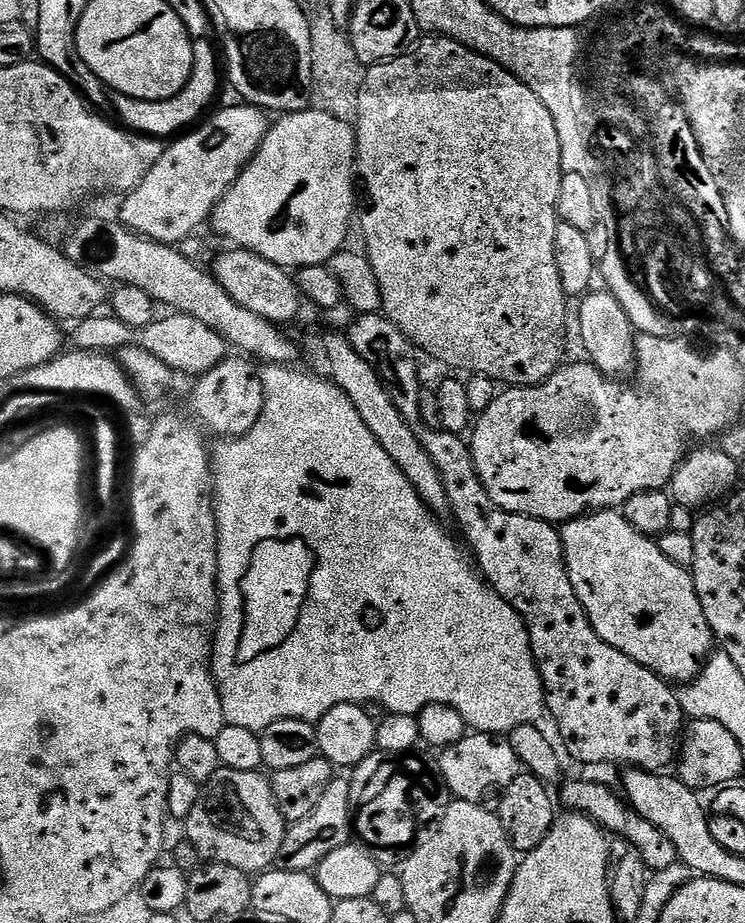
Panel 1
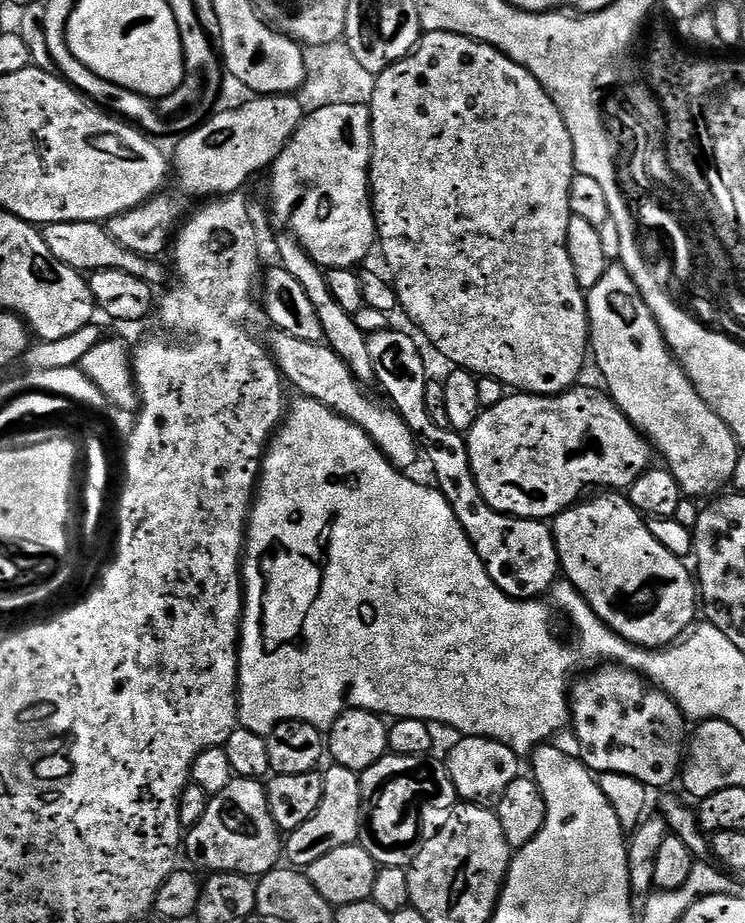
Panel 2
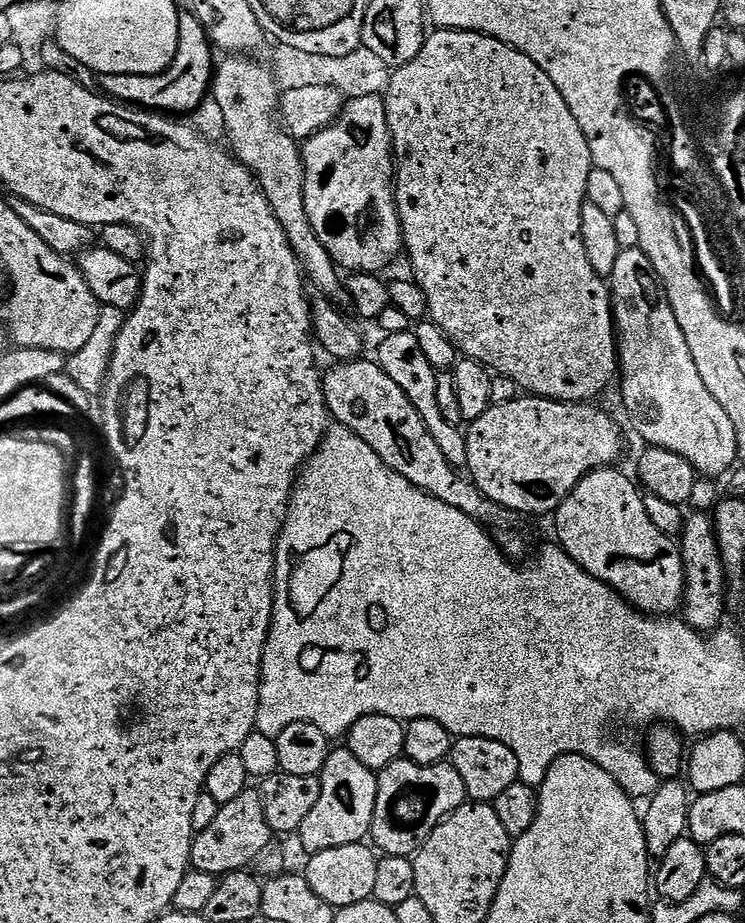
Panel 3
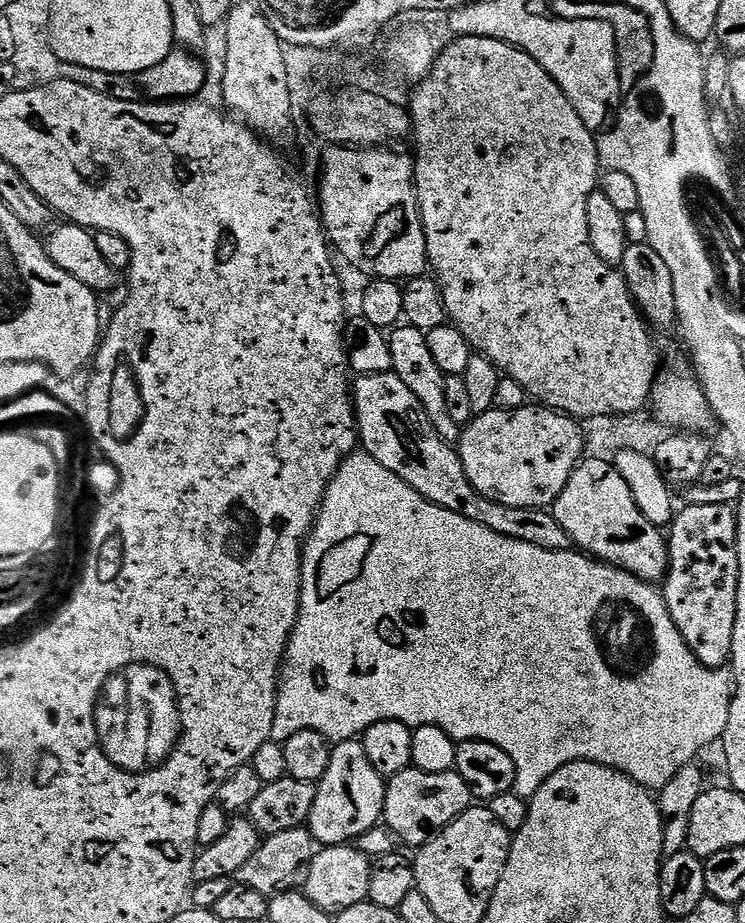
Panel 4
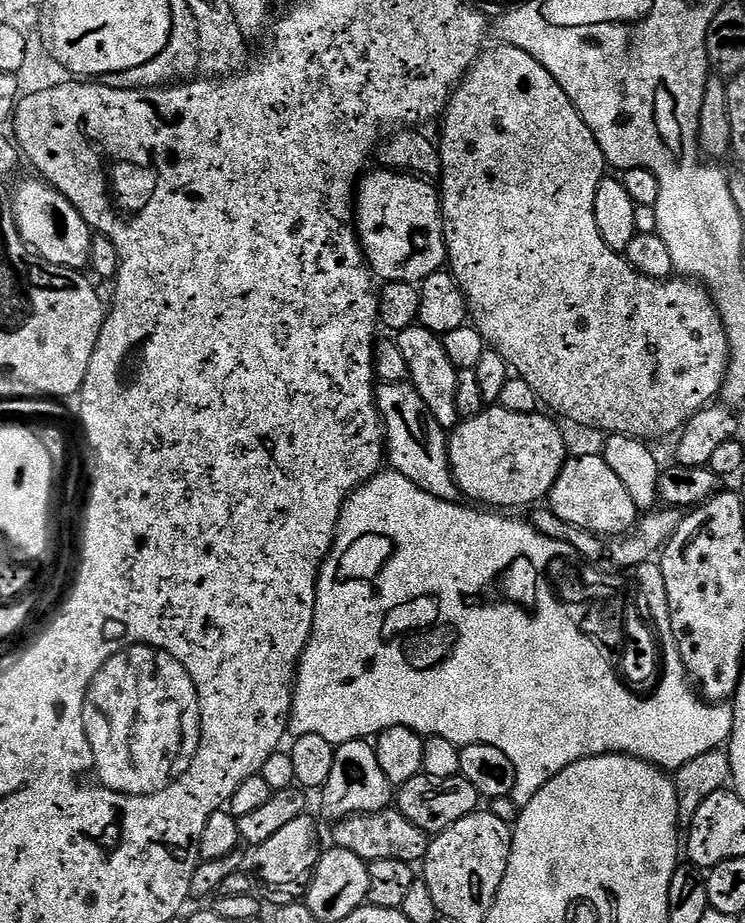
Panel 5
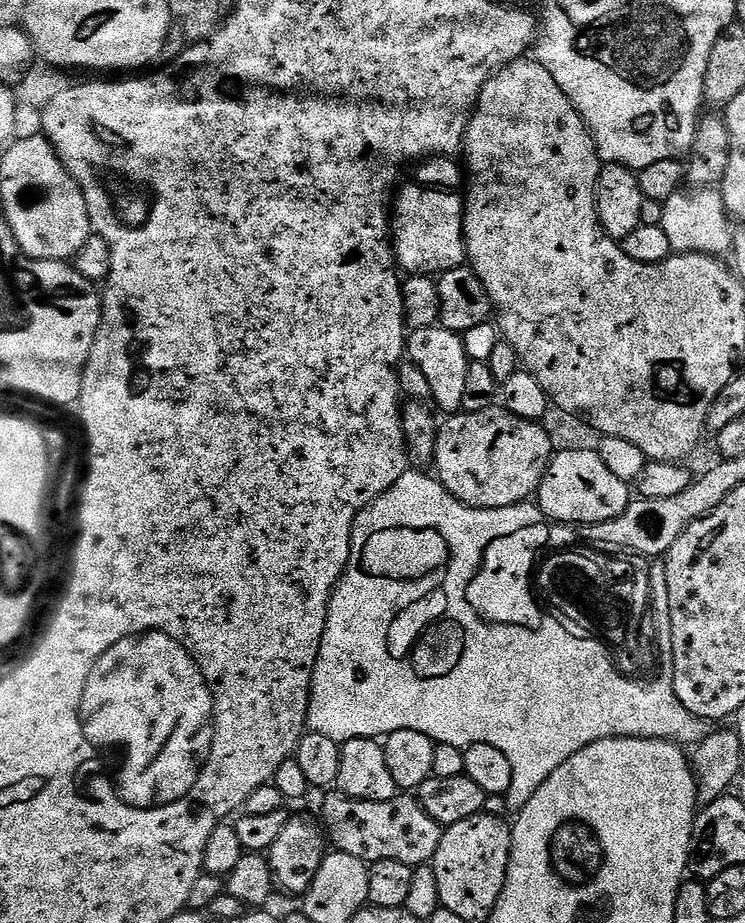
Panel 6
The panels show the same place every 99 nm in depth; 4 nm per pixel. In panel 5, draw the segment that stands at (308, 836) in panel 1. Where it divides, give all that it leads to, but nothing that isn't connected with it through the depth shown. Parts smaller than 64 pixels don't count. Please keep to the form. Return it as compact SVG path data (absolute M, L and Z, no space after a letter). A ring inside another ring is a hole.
M355 740L336 748L334 767L330 770L330 778L326 778L322 795L325 814L337 821L389 807L394 800L394 786L386 774L382 774L382 766L378 766L375 747L368 740Z

